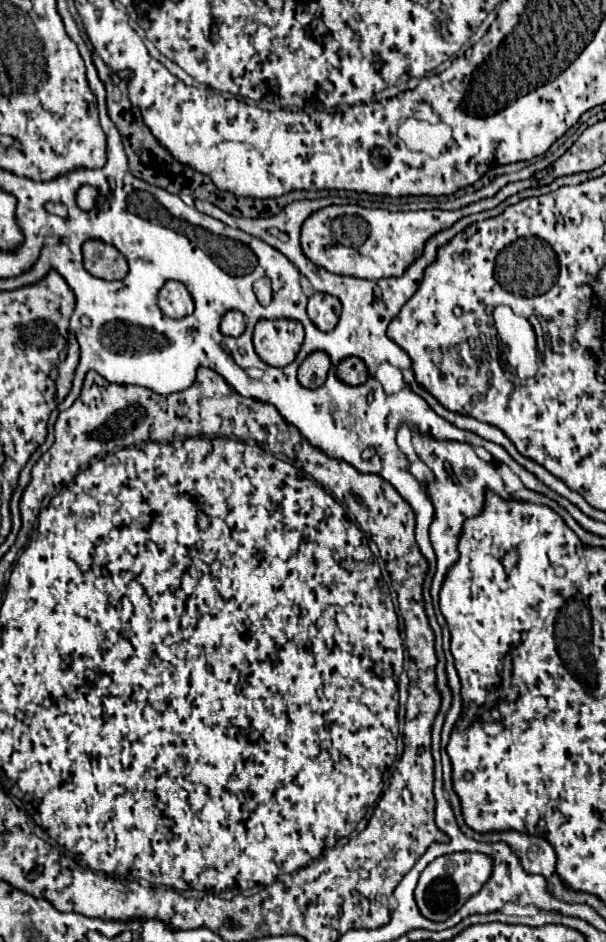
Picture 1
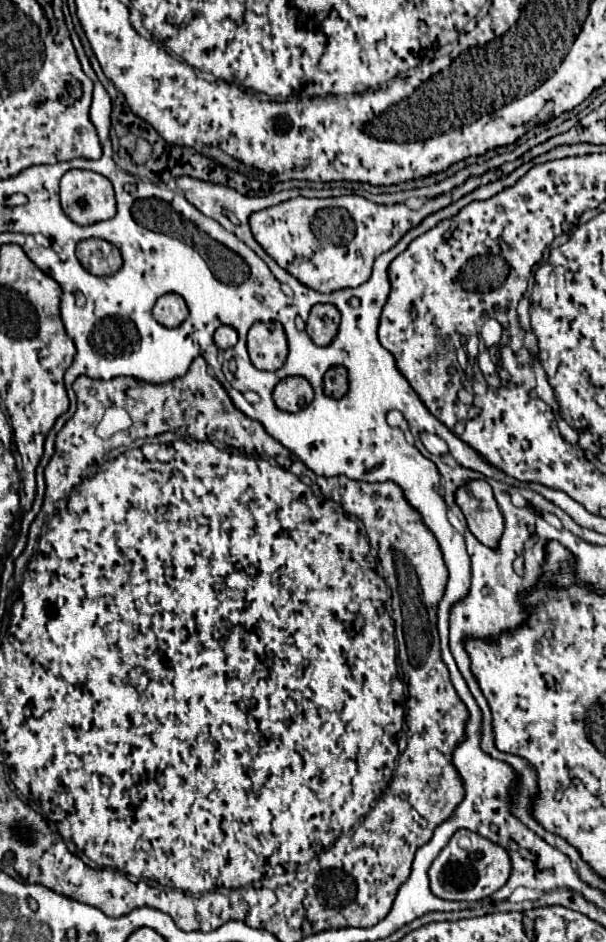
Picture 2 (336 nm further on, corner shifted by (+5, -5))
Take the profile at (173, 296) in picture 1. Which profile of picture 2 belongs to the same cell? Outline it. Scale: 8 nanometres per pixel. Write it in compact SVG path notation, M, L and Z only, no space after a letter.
M167 293L159 297L153 307L153 317L157 319L157 323L165 327L179 327L187 319L187 315L189 315L189 309L183 297L175 293Z

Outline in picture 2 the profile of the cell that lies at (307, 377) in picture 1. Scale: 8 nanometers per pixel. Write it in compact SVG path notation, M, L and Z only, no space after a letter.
M285 377L277 383L273 399L281 411L297 413L313 401L313 391L303 377Z

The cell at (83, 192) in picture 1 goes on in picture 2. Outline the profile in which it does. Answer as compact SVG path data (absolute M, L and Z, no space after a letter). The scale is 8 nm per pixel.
M71 169L61 179L61 205L77 225L93 225L115 217L113 185L95 171Z

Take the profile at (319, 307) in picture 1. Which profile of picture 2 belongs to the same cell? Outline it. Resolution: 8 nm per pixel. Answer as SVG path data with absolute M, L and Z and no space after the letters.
M319 303L311 309L311 315L307 319L307 333L313 339L315 345L327 347L339 329L339 311L331 303Z

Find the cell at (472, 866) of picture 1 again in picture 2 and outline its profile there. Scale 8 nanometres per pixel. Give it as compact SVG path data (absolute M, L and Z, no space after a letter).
M459 829L433 861L429 869L429 879L433 893L439 895L441 899L475 901L485 899L497 889L501 889L507 883L509 873L511 873L511 859L507 849L469 829Z

